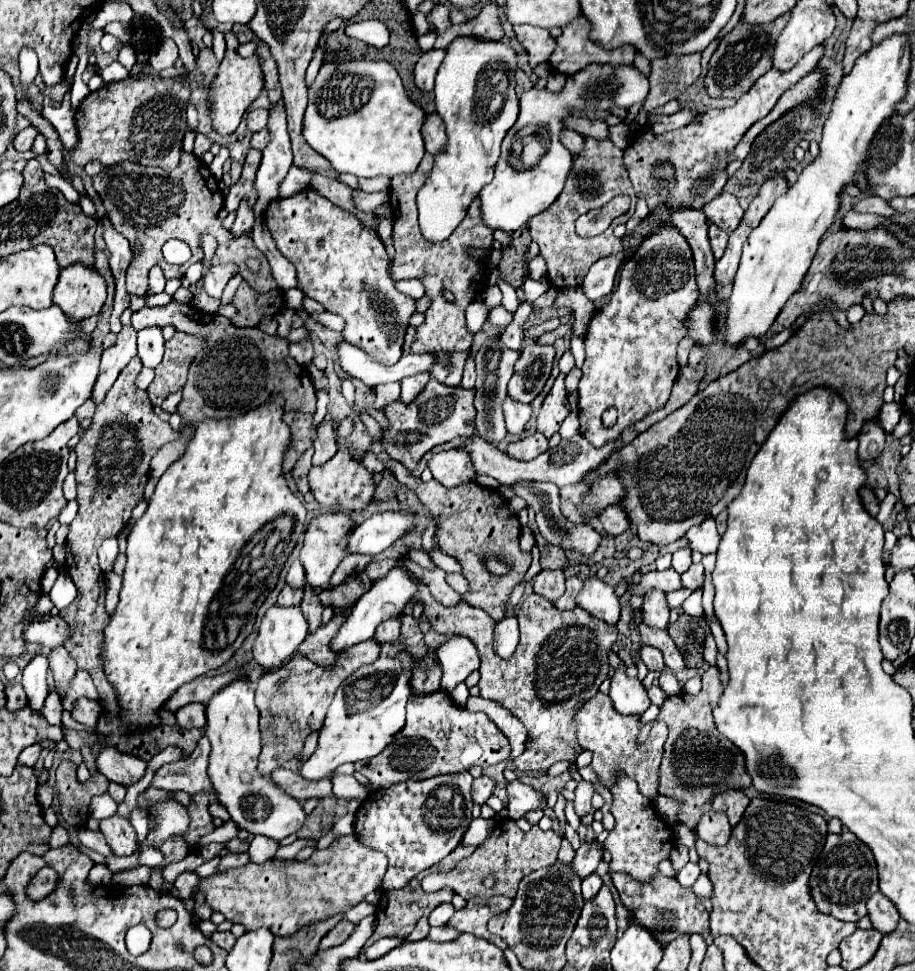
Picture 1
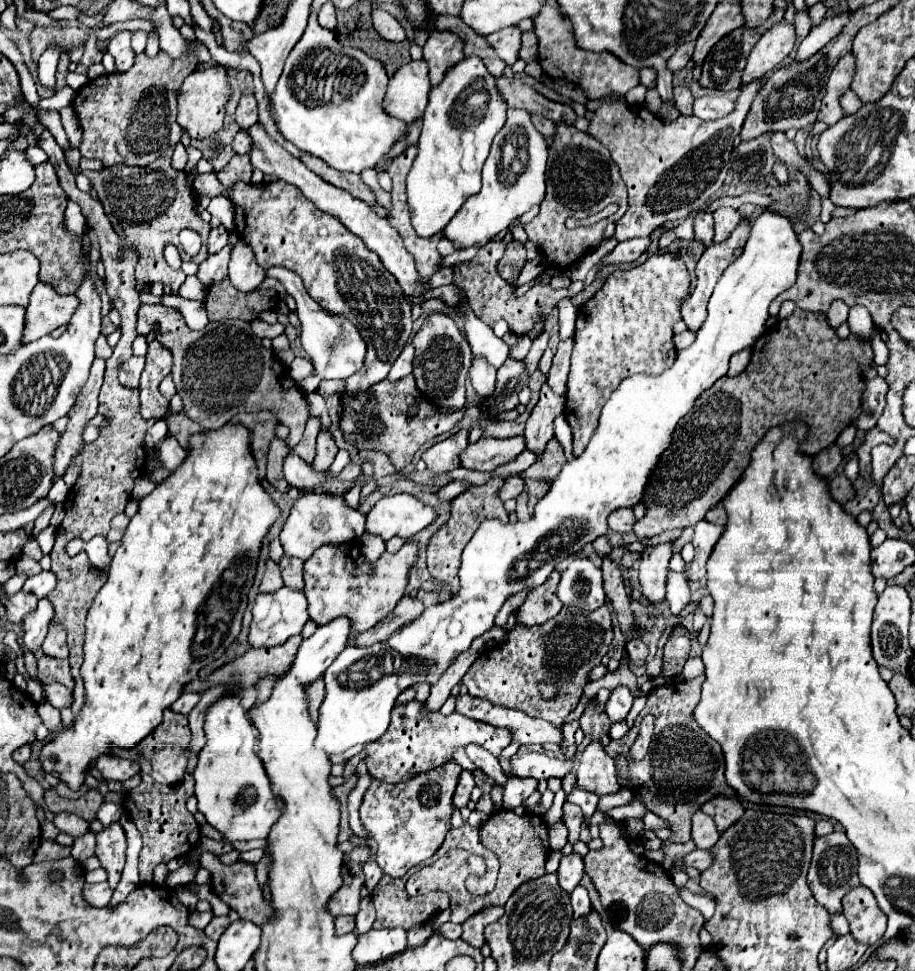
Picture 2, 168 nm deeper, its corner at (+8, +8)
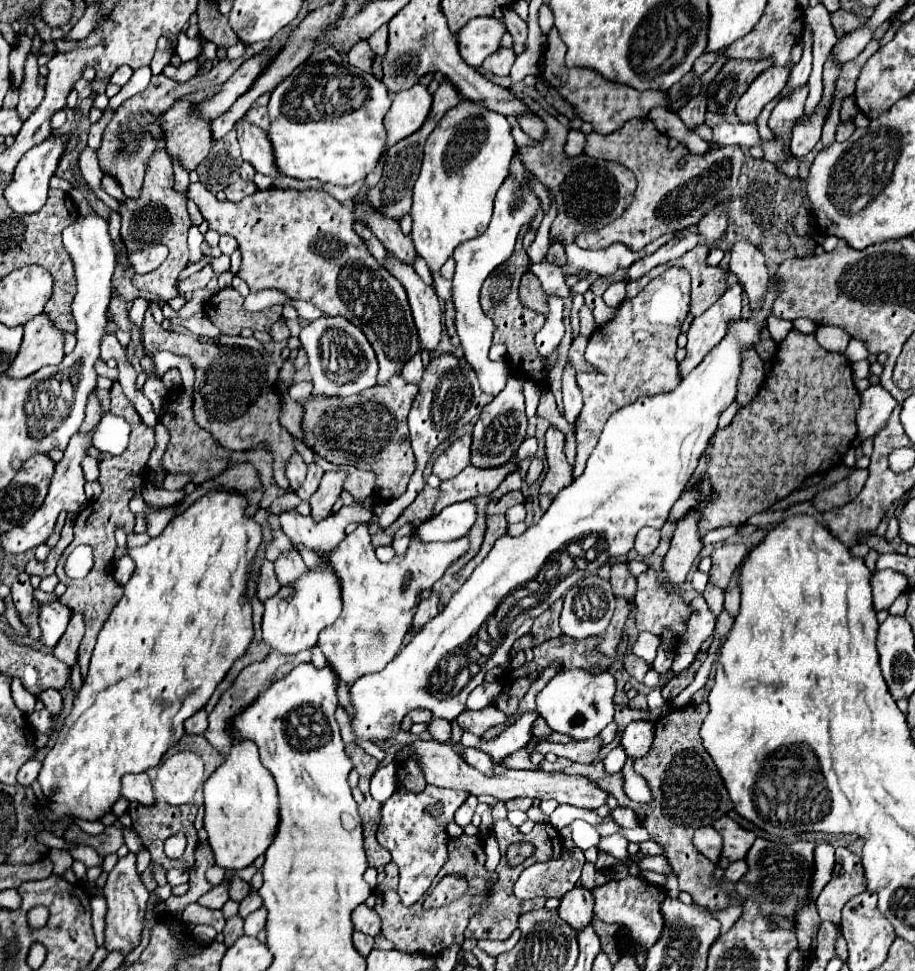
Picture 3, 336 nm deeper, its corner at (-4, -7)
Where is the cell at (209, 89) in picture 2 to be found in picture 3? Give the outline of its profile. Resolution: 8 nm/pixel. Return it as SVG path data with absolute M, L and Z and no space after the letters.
M177 101L161 117L161 129L165 133L165 151L169 159L179 159L179 163L193 171L211 147L211 123L201 123L189 113L191 101Z

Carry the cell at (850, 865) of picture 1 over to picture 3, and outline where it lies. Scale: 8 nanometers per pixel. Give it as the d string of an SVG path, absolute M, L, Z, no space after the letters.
M837 847L833 877L817 899L817 911L821 921L831 921L837 925L845 903L851 897L863 893L865 889L867 889L867 881L865 881L861 857L851 853L847 847Z

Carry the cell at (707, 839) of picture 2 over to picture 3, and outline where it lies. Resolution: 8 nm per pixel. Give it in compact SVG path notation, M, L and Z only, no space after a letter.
M699 827L693 835L693 845L695 849L705 855L707 859L711 859L713 863L719 861L719 855L721 855L721 835L713 829L713 827Z

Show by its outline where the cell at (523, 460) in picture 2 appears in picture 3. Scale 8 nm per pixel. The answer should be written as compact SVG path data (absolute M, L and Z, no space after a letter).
M513 471L513 473L509 473L509 475L503 479L503 483L501 483L489 497L491 497L491 499L493 499L493 497L503 497L505 493L509 493L509 491L513 491L513 489L521 489L521 483L523 483L523 479L521 479L519 471Z

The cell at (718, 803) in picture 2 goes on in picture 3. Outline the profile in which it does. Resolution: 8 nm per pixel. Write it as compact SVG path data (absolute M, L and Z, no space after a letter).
M723 817L717 819L717 823L713 825L721 837L723 837L723 849L721 849L721 857L719 857L719 865L727 867L729 863L737 861L737 859L745 859L747 851L751 849L753 841L755 841L755 833L745 831L743 827L739 827L733 819Z

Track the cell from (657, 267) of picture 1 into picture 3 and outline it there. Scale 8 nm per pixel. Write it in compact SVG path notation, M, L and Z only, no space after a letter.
M671 267L651 279L635 299L625 299L619 305L617 317L601 329L597 327L591 335L585 361L595 367L597 373L577 373L577 383L583 393L583 409L575 421L577 459L573 465L573 477L583 473L587 457L595 449L605 421L615 411L635 403L635 399L643 395L669 393L679 385L675 351L681 323L687 317L689 289L689 273L681 267Z

